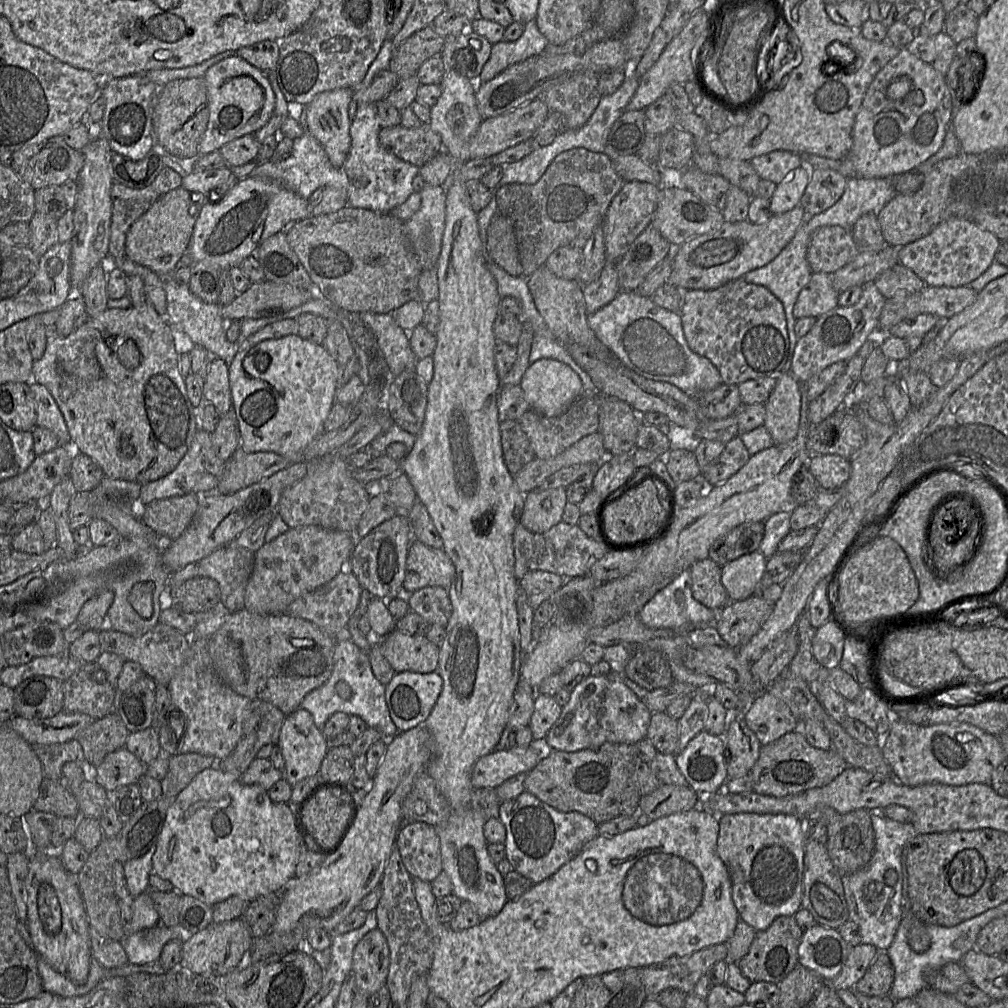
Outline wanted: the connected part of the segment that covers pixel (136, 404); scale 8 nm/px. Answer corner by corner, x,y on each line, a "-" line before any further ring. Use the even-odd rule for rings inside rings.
148,302
141,307
130,306
126,309
107,308
95,317
88,318
78,329
67,336
60,336
54,326
46,327
46,349
41,359
34,361
31,382
45,386
56,401
63,414
69,434
70,447
74,452
86,454
94,459
102,468
105,477
117,480
138,482
142,485
158,480
172,472
187,453
200,426
200,408
195,408
190,402
185,385
185,379
179,371
179,354
176,350
176,332
174,327
154,309
-
125,340
133,340
141,354
141,362
134,369
125,368
118,359
118,348

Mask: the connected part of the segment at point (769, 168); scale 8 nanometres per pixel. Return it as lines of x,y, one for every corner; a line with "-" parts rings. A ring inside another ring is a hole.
772,151
749,162
760,179
769,180
777,185
803,165
802,156
789,151

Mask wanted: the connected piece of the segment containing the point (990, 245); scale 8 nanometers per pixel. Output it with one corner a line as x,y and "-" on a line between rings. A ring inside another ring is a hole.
953,217
941,222
928,235
897,247
898,260
918,275
927,286
960,287
984,274
994,262
1001,240
979,227
972,219

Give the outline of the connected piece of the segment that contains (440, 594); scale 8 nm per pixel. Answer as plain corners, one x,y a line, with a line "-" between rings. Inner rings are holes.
428,586
407,594
410,611
418,613
429,625
446,627
453,607
448,590
440,586

